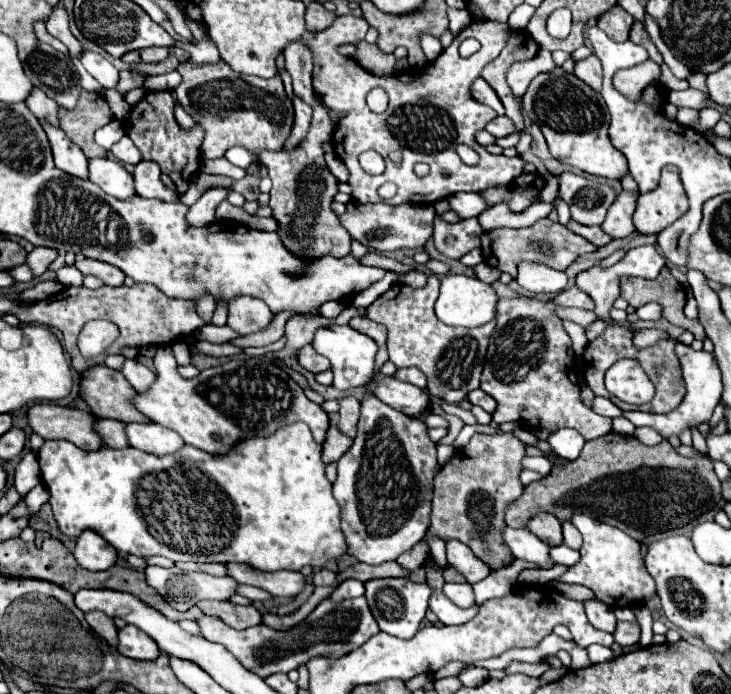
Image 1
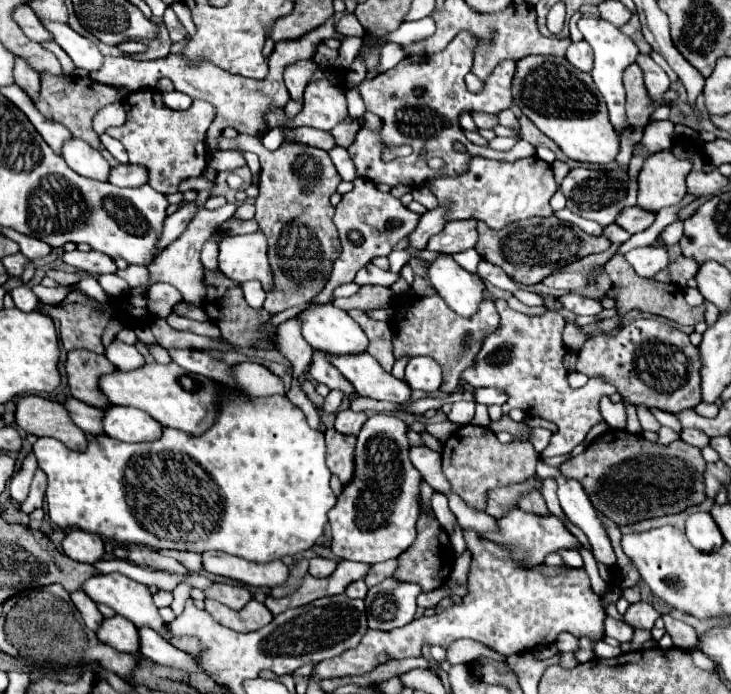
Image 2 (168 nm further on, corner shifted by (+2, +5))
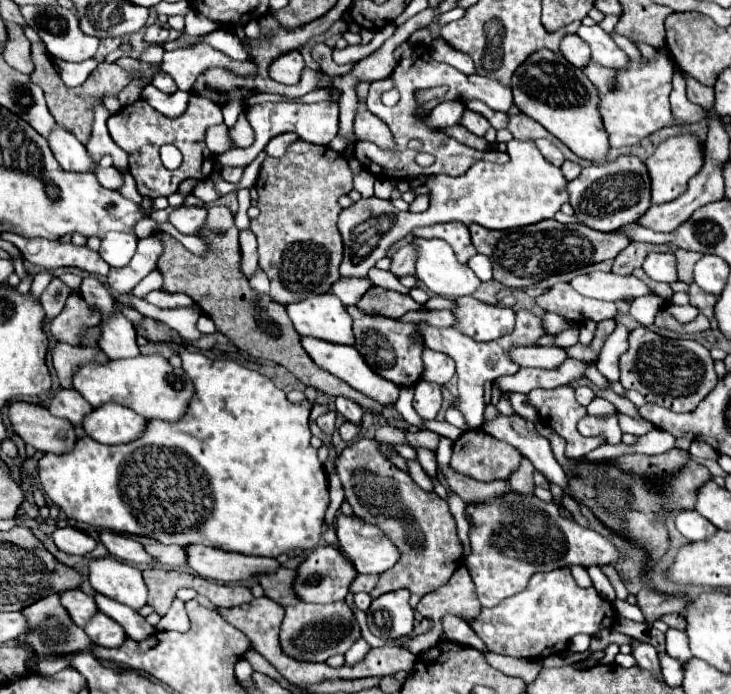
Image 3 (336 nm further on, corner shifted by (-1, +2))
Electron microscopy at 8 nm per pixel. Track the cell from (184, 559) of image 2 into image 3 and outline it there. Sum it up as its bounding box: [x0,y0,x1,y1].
[143,540,187,568]

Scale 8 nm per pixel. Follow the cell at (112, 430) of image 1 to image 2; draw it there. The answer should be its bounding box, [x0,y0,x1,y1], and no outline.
[64,397,102,435]

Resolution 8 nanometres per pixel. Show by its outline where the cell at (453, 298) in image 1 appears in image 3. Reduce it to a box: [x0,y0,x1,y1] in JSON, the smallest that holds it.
[417,240,481,298]

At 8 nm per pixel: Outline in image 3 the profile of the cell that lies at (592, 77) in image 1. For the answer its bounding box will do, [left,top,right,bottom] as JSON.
[561,34,591,68]

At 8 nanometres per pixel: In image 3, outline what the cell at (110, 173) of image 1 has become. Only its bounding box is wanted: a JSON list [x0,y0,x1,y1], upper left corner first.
[49,126,97,172]

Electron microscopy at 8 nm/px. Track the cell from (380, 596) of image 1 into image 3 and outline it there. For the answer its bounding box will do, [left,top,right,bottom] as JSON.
[367,590,413,638]

